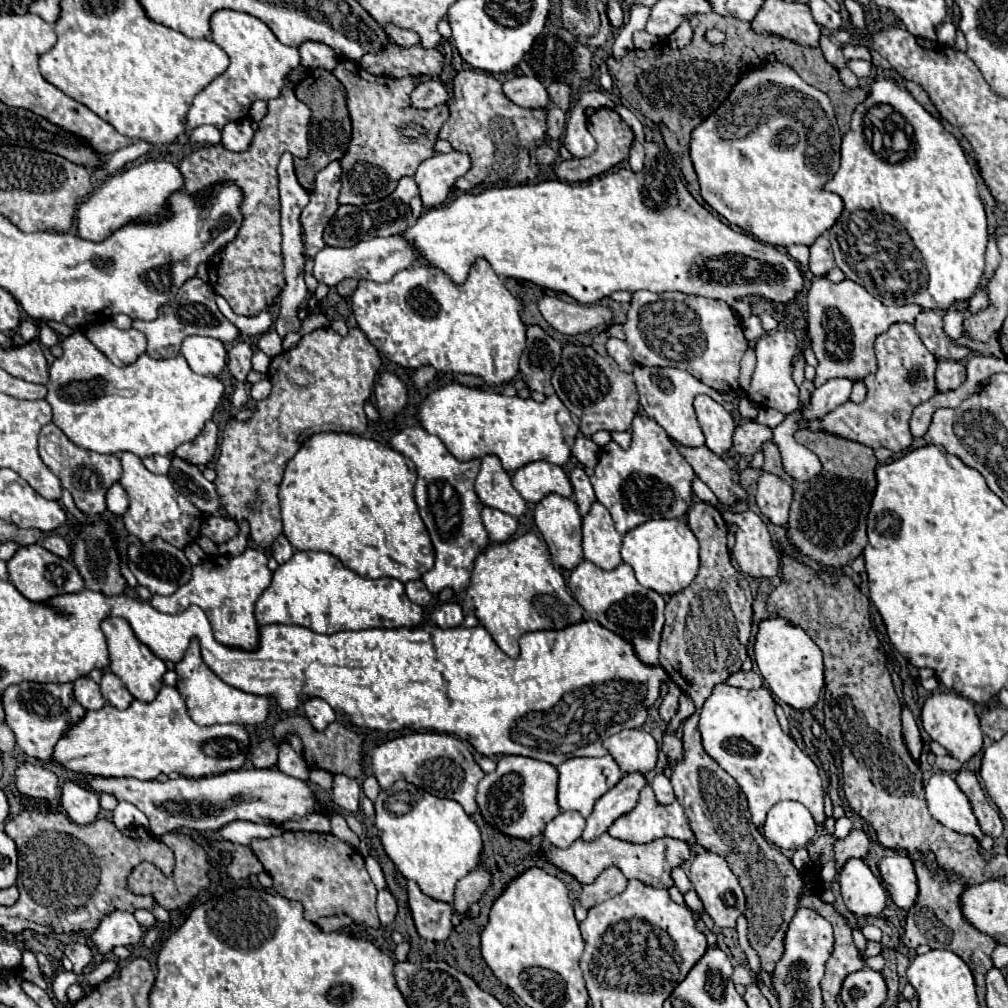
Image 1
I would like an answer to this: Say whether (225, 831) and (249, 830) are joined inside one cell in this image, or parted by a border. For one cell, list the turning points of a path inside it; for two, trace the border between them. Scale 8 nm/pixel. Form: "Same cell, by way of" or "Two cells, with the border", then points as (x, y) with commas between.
Same cell, by way of (237, 831)

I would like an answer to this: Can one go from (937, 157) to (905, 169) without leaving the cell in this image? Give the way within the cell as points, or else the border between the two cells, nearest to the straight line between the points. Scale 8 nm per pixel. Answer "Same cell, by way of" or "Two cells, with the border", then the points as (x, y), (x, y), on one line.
Same cell, by way of (925, 162)

